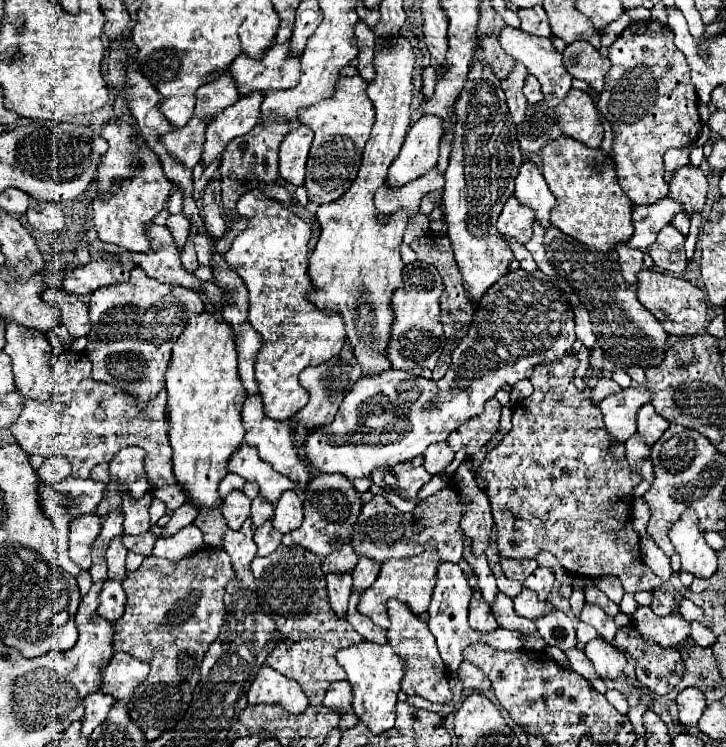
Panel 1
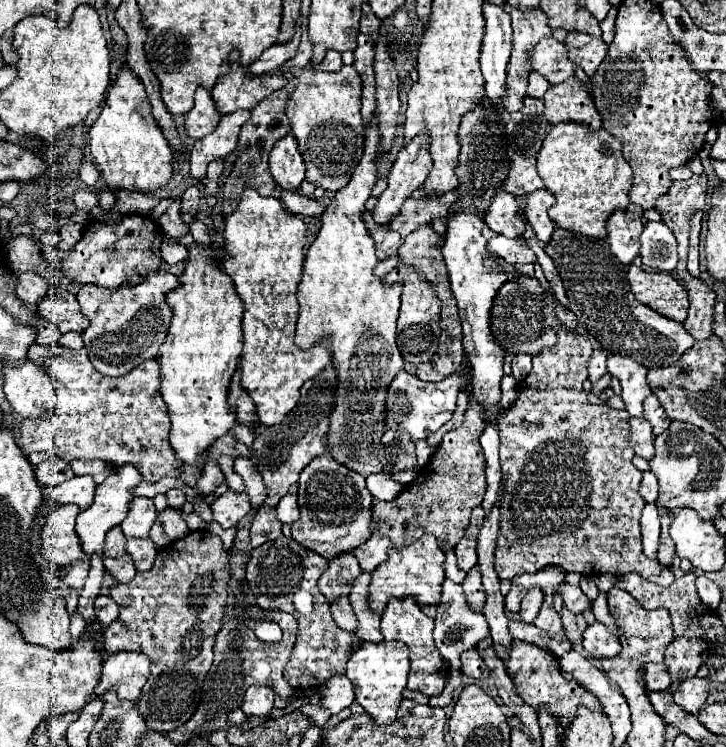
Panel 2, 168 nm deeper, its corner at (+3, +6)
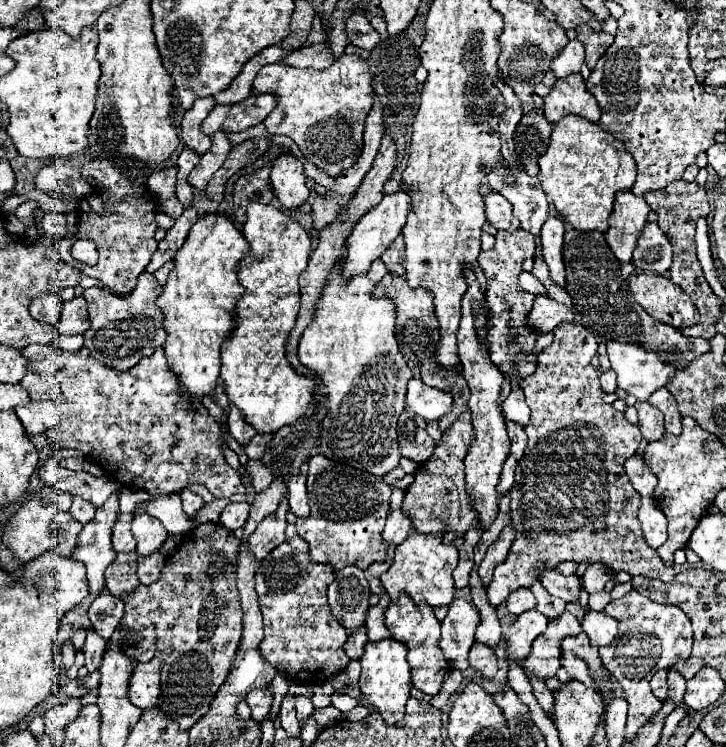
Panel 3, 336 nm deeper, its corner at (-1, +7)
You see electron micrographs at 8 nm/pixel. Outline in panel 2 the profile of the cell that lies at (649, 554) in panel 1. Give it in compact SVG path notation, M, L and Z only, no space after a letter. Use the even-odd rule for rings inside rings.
M646 504L640 518L642 526L642 542L644 542L644 554L648 558L656 560L658 550L658 536L660 536L660 516L656 510L656 504Z

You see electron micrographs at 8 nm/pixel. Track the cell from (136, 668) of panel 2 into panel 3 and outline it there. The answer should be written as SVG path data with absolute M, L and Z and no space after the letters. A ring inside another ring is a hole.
M152 659L148 663L134 663L130 685L128 685L128 699L140 707L150 709L156 707L160 697L160 661Z

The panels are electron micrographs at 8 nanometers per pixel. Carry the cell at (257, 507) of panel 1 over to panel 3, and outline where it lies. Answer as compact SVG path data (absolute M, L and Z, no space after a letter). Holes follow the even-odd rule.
M248 461L248 465L246 465L246 471L254 477L254 483L252 483L252 487L254 487L254 491L256 493L260 493L260 491L264 491L270 483L272 483L272 473L260 463L260 461Z

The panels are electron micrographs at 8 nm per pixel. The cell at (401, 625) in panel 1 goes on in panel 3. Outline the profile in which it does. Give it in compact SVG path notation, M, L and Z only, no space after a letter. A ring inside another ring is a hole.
M406 593L398 597L398 601L390 603L386 613L384 613L384 623L390 631L390 635L396 641L406 643L408 647L408 663L412 669L412 685L420 689L422 693L434 697L442 689L442 681L448 673L448 661L442 655L442 649L438 647L440 639L440 621L434 617L432 607L426 603L414 603Z

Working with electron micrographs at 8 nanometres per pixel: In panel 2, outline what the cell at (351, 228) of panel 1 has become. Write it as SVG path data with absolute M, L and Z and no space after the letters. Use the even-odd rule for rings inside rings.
M374 118L372 126L366 130L364 156L348 186L344 186L344 190L340 190L328 206L328 212L322 218L322 228L306 254L304 276L296 294L300 302L300 316L294 336L296 346L302 350L330 338L338 386L336 406L330 416L326 438L328 444L332 444L332 458L362 476L384 470L378 458L378 446L386 430L386 390L404 364L396 346L396 320L402 288L386 288L382 280L372 274L378 258L374 240L370 238L360 216L376 182L376 146L378 120Z

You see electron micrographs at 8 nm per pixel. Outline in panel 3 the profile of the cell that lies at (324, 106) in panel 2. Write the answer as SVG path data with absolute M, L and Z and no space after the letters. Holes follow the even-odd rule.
M342 55L332 67L324 71L296 69L284 63L264 65L256 75L252 87L256 93L274 93L278 97L276 109L264 119L268 133L290 137L300 147L302 155L320 171L324 171L330 177L338 177L340 173L344 173L344 169L350 169L356 163L356 157L360 157L364 123L372 107L372 93L374 93L372 75L364 59L360 59L358 55Z

